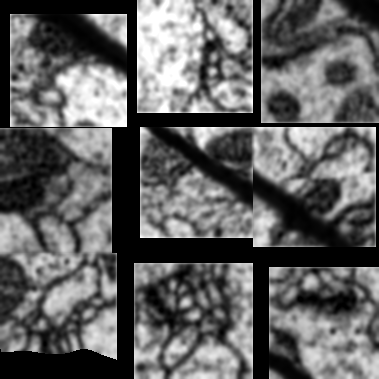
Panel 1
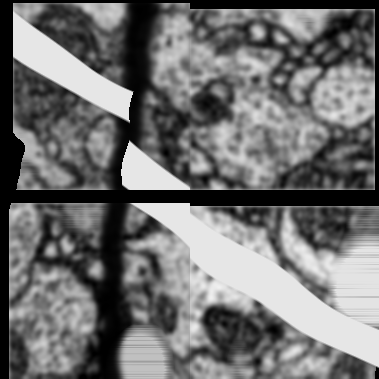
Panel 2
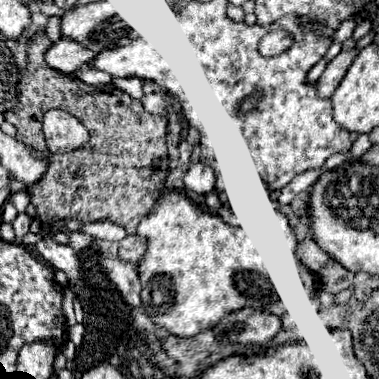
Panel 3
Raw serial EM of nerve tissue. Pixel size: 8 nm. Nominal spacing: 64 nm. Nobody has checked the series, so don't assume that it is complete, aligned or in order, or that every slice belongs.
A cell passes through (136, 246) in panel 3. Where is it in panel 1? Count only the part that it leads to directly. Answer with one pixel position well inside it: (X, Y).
(52, 96)

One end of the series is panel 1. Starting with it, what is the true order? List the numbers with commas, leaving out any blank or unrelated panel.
1, 3, 2

